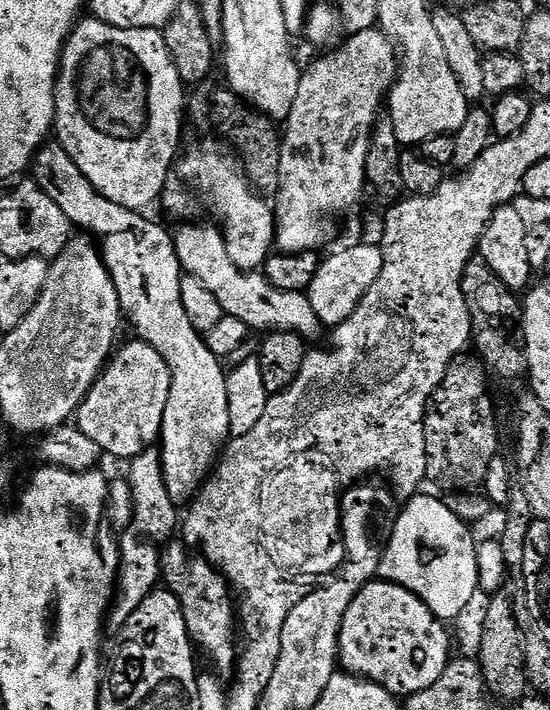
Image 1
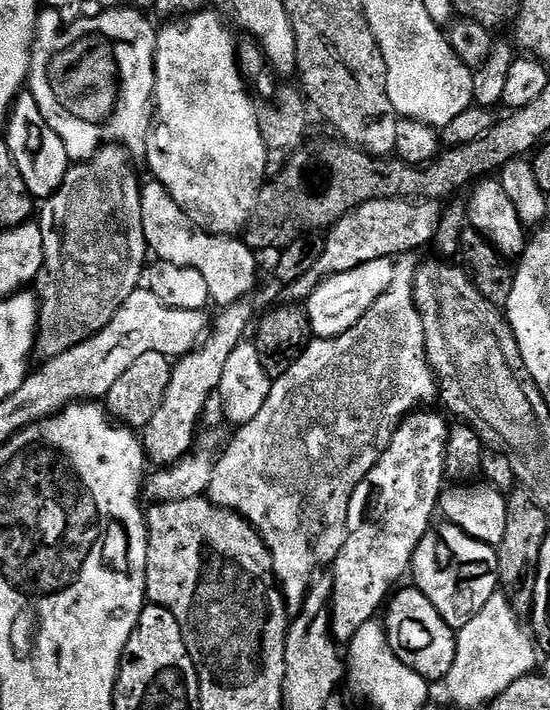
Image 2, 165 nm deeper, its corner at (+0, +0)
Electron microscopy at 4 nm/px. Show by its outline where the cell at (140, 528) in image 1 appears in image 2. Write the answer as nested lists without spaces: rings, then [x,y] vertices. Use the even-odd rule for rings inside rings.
[[[248,302],[221,307],[210,324],[210,331],[203,341],[197,344],[196,349],[179,357],[172,365],[170,386],[166,386],[166,398],[162,398],[162,406],[158,406],[154,418],[142,429],[142,443],[145,457],[152,460],[153,465],[167,466],[176,464],[191,451],[201,427],[200,419],[204,416],[204,407],[208,399],[213,398],[222,373],[225,372],[226,362],[239,344],[245,343],[247,334],[254,324],[252,308]]]

